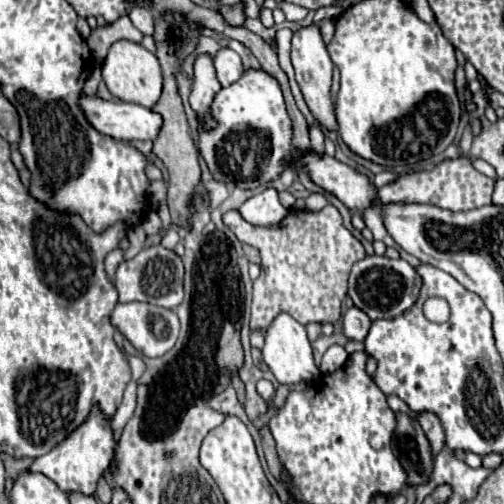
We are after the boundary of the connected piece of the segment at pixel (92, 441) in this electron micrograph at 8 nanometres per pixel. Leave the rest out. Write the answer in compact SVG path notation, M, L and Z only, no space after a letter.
M92 407L92 415L64 439L64 443L58 443L48 455L42 455L34 461L30 471L40 471L48 475L54 483L62 485L62 491L80 491L84 495L94 495L96 483L102 477L102 473L108 469L112 457L114 457L116 441L110 419L100 411L100 407Z

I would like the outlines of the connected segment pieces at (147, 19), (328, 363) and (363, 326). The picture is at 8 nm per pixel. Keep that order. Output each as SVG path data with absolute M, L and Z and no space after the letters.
M136 5L136 7L132 7L132 11L128 13L128 17L132 19L134 27L140 29L144 35L152 35L154 33L154 17L152 17L152 13L150 13L148 7Z
M332 345L332 347L328 347L328 351L326 351L324 357L322 357L320 371L322 371L322 373L333 373L336 369L340 369L340 367L344 365L346 357L348 357L348 353L346 353L346 349L344 349L342 345Z
M350 307L346 313L344 313L344 335L348 339L356 339L356 341L362 341L366 335L368 335L368 327L370 327L370 319L368 315L358 309L358 307Z

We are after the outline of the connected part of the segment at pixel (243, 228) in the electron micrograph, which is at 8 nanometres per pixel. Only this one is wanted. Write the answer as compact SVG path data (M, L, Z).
M326 205L320 211L296 211L288 209L288 215L276 225L276 227L256 227L248 221L242 219L238 211L226 211L222 215L224 225L234 233L238 241L252 245L260 251L260 277L254 281L254 291L252 291L252 317L250 317L250 331L266 331L272 323L272 319L278 313L288 313L292 315L298 323L308 325L308 323L336 323L340 319L342 311L342 301L346 297L348 289L348 275L350 269L356 261L364 259L364 247L362 243L342 225L342 215L334 205Z

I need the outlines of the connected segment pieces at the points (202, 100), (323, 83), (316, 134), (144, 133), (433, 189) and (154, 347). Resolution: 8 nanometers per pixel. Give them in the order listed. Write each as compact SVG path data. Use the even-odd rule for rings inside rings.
M198 55L194 63L194 87L190 93L190 105L206 131L216 127L216 119L210 115L210 105L216 91L220 91L220 83L216 81L214 61L210 55Z
M312 23L308 27L300 27L298 31L294 31L294 35L292 35L292 55L290 57L292 57L294 71L296 71L296 81L300 85L300 91L304 95L306 105L310 107L312 115L326 129L336 129L338 123L336 123L336 115L334 115L334 101L330 99L334 65L332 65L332 59L326 51L326 43L322 41L318 23Z
M308 125L308 133L310 133L310 143L318 153L324 153L324 133L320 131L318 125Z
M80 97L80 109L84 111L88 123L96 127L102 135L110 135L118 141L134 139L156 139L162 117L146 107L124 101L104 101L100 97Z
M458 157L458 159L446 159L430 171L414 171L414 173L398 177L396 181L380 189L380 199L382 203L416 201L416 203L432 203L450 211L466 211L466 209L490 205L492 189L494 189L494 179L478 173L472 167L472 161L468 157Z
M140 301L116 303L110 315L110 321L134 345L134 349L146 357L162 357L166 351L170 351L180 331L180 321L174 311L158 307L158 305L150 305L150 303L140 303Z

